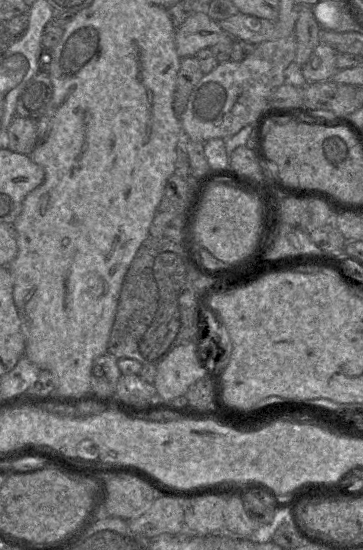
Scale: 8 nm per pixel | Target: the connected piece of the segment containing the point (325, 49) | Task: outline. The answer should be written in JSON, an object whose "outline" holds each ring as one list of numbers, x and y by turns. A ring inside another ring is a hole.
{"outline":[[320,42,312,52,310,59,302,67,307,84,331,81,338,70,336,67,337,52,328,44]]}

